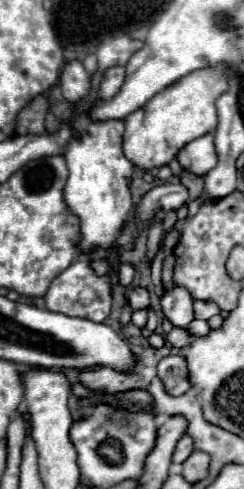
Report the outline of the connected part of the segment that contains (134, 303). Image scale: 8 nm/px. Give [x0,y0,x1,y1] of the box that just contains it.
[129,287,149,309]

